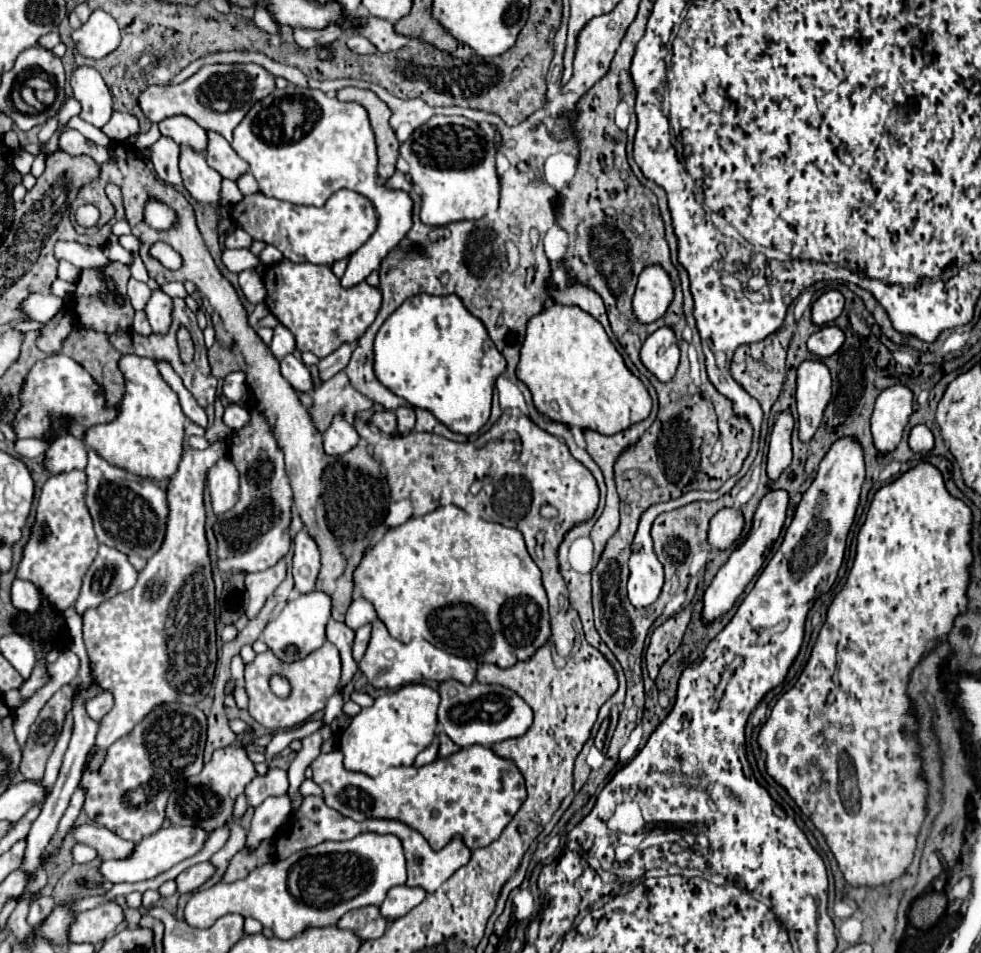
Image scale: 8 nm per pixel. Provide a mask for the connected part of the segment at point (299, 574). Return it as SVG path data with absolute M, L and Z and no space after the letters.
M301 530L295 536L295 556L293 556L293 578L295 586L301 594L315 590L317 574L321 570L321 554L315 540L309 536L307 530Z

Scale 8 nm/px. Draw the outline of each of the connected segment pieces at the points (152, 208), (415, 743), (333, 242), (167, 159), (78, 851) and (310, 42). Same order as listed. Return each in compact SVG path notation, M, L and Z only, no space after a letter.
M149 198L143 210L145 224L153 230L171 230L177 226L177 212L157 198Z
M407 684L399 688L397 692L385 694L375 698L375 704L369 708L363 708L351 724L341 732L339 748L345 754L345 768L363 772L367 776L375 776L391 766L411 766L415 762L415 756L427 748L435 738L437 728L437 706L439 706L439 692L425 686L425 684Z
M351 190L335 192L321 208L295 206L277 198L267 198L261 192L257 192L245 196L239 204L235 204L231 210L231 218L255 240L263 240L265 244L271 244L277 250L281 250L281 254L287 260L303 262L305 258L311 264L327 266L357 252L377 230L379 222L371 200Z
M161 136L153 146L151 146L151 162L155 166L157 176L171 186L181 184L181 174L179 174L179 146L171 140Z
M75 844L75 848L73 848L73 862L83 864L83 862L89 862L93 858L97 858L97 850L93 850L91 846L85 846L85 844Z
M329 26L325 30L293 30L293 38L301 48L313 48L313 46L327 46L333 40L337 40L343 34L339 26Z

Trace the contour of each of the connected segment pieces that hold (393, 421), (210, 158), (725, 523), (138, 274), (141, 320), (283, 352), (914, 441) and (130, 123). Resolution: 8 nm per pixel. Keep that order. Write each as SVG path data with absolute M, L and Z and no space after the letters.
M383 410L383 412L375 412L373 414L373 420L371 420L381 432L385 434L393 434L397 430L397 416L389 410Z
M207 134L209 146L207 146L207 164L217 170L227 180L239 180L247 170L249 164L235 154L231 144L221 138L221 134Z
M723 508L719 510L709 524L709 544L713 548L725 550L729 548L743 530L743 514L739 508Z
M135 254L135 260L133 260L133 264L131 264L131 274L133 274L133 278L139 280L139 282L147 282L147 280L149 280L145 266L143 266L143 262L139 260L139 254Z
M135 312L135 320L133 320L133 330L141 336L151 336L151 326L149 326L149 320L143 312Z
M279 324L273 330L273 342L269 344L269 348L271 348L271 352L277 358L285 358L287 354L291 354L295 350L295 336L291 334L289 328L285 328L283 324Z
M925 424L913 426L913 430L909 434L909 446L911 446L911 450L921 452L921 454L929 452L933 448L933 432L929 430L929 426L925 426Z
M113 112L111 120L101 128L113 140L125 140L131 134L139 132L139 120L129 112Z

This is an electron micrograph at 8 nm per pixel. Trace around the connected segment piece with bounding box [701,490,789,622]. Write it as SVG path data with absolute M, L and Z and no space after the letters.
M771 490L771 492L767 492L763 496L761 504L759 504L759 508L757 508L757 512L753 516L753 526L751 526L749 536L745 538L745 542L741 546L737 546L731 552L729 560L721 566L721 570L717 572L717 576L713 578L711 586L705 592L703 614L701 614L705 622L721 618L735 604L735 600L743 594L743 590L751 582L751 578L761 570L769 548L773 546L773 542L781 534L781 528L785 524L785 516L787 516L787 506L789 506L789 492L787 490Z

